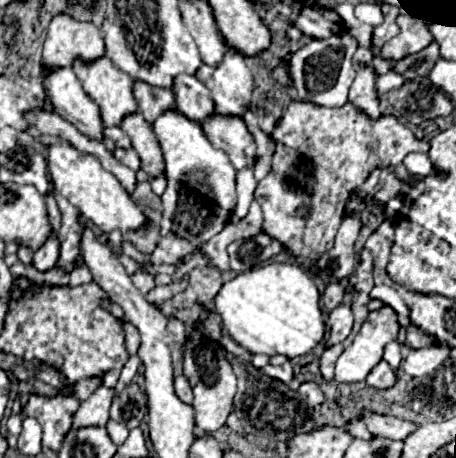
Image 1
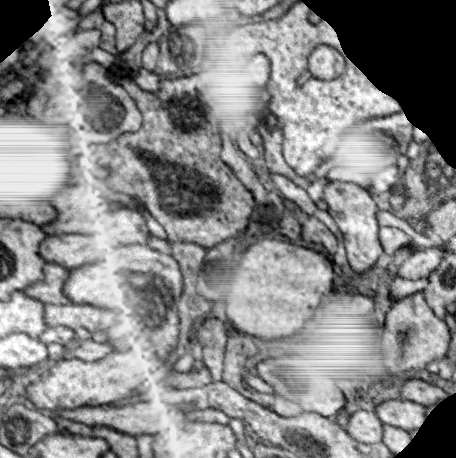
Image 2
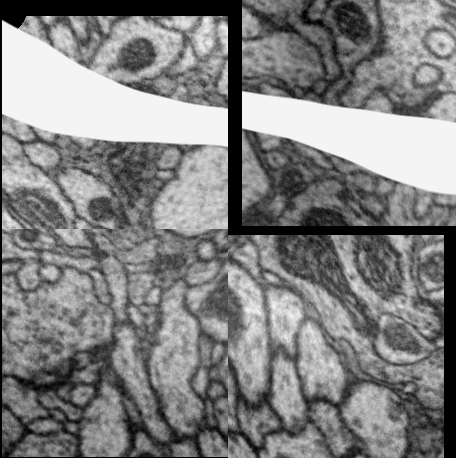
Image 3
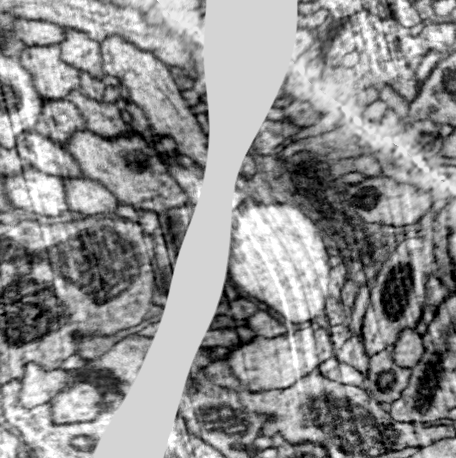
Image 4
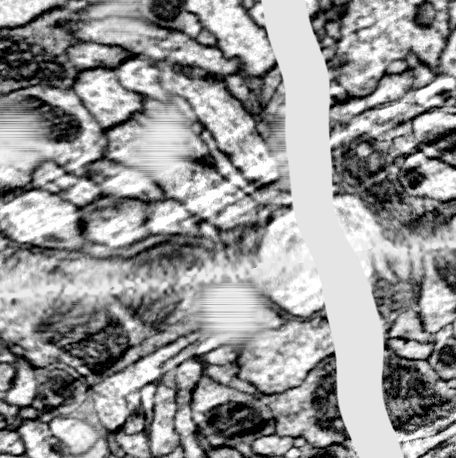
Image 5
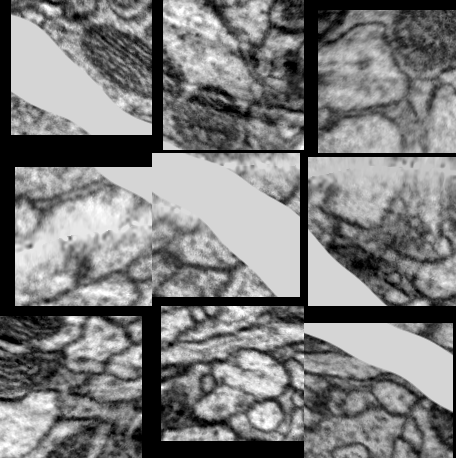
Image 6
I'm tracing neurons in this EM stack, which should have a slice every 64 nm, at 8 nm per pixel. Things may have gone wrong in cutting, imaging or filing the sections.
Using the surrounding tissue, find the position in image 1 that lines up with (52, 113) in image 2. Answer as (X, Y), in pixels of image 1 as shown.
(300, 13)

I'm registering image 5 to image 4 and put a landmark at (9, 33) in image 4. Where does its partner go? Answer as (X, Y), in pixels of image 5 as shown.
(51, 58)

